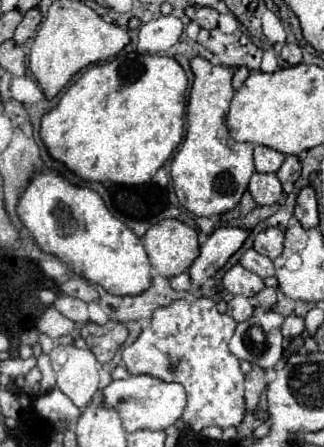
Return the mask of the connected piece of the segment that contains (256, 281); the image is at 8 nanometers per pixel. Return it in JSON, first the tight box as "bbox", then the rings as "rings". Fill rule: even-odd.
{"bbox":[224,264,264,296],"rings":[[[240,264],[232,266],[226,276],[224,276],[224,288],[230,294],[242,294],[242,296],[256,296],[258,292],[264,290],[264,282],[260,276],[256,276],[254,272],[242,268]]]}

